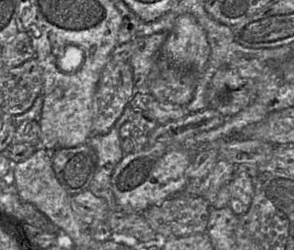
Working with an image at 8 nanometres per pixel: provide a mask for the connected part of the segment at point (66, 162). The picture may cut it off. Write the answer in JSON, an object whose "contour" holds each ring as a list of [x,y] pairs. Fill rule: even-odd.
{"contour":[[[88,142],[51,151],[51,157],[54,173],[70,195],[88,189],[97,167],[96,152]]]}

